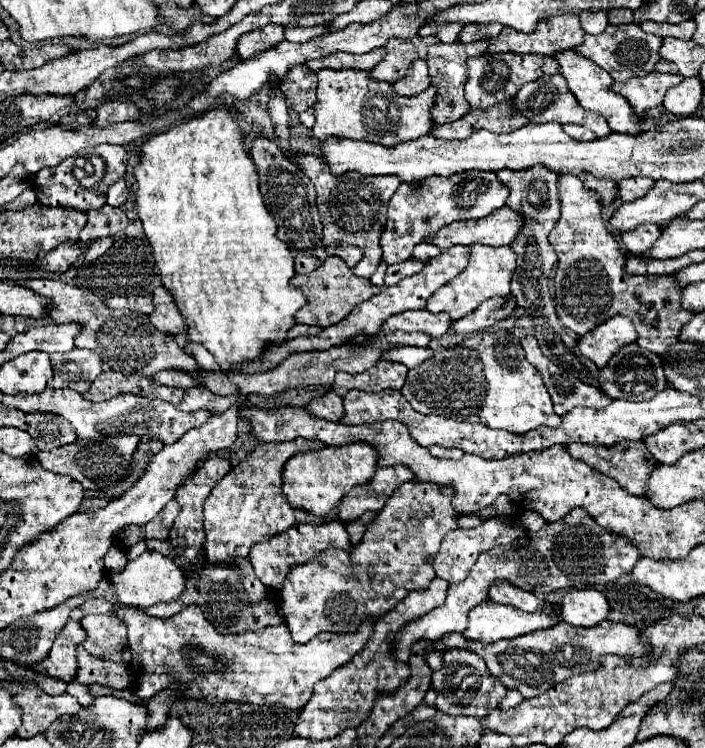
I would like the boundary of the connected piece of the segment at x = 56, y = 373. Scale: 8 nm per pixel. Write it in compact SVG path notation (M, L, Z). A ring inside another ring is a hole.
M75 348L67 354L51 354L51 366L51 388L71 388L77 392L85 392L101 374L101 358L93 354L93 350L81 348Z

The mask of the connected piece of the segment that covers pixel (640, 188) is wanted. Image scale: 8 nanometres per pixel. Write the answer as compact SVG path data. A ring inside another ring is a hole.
M625 178L619 182L619 198L621 202L633 202L637 198L643 198L653 184L653 178Z

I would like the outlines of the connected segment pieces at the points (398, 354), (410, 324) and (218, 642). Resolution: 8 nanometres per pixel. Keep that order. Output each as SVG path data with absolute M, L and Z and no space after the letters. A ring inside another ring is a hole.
M393 346L393 350L389 350L389 348L383 350L381 358L383 360L391 360L391 362L401 362L407 368L415 368L423 360L433 358L433 350L417 348L417 346Z
M407 310L405 314L397 314L383 322L381 332L423 332L431 338L439 338L449 328L449 314L431 314L427 310Z
M191 604L185 606L179 614L171 616L171 618L155 618L145 614L141 608L135 606L117 606L111 610L129 630L129 638L131 638L131 666L137 674L137 698L151 698L155 696L159 690L167 688L171 682L179 682L183 694L187 698L205 698L209 702L253 702L253 704L283 704L291 710L303 708L307 704L307 700L313 694L313 686L321 680L325 680L335 668L343 666L345 662L349 662L355 654L359 654L367 640L373 634L373 626L375 622L369 622L369 618L365 618L365 622L361 622L361 630L357 630L357 634L335 634L335 632L321 632L315 638L311 638L305 644L299 644L291 638L291 632L285 624L281 626L269 626L263 630L255 630L255 632L241 632L241 634L231 634L231 632L217 632L205 618L203 612ZM183 646L191 646L193 654L191 654L191 664L185 664L185 660L181 658L181 650ZM213 660L221 660L227 664L225 670L211 670L213 668Z

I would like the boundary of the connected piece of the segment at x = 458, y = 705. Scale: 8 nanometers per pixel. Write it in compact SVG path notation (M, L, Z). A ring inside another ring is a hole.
M453 648L443 654L443 668L433 674L433 690L437 694L435 706L449 716L475 716L485 718L493 708L497 708L507 692L507 686L489 674L485 662L469 650Z

